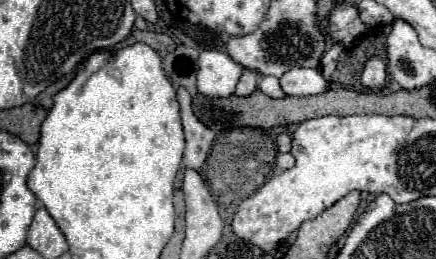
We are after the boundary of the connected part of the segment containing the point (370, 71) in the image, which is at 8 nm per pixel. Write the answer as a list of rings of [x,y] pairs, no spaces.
[[[371,56],[365,66],[363,66],[363,72],[361,72],[361,84],[365,88],[371,88],[371,90],[379,90],[383,88],[387,82],[387,66],[385,66],[385,60],[379,58],[379,56]]]

